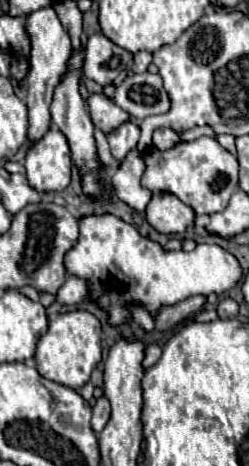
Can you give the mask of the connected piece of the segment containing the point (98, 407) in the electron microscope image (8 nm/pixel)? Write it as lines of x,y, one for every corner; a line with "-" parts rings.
100,397
92,409
92,429
100,433
108,423
108,419
110,419
110,403
106,397

